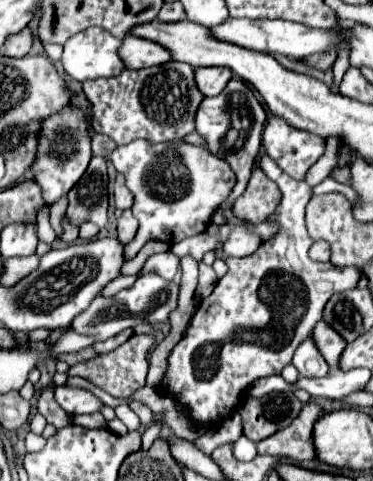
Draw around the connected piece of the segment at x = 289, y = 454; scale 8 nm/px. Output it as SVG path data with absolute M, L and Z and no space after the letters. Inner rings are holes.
M317 401L303 405L299 417L285 429L279 429L271 437L257 443L259 455L283 457L291 461L307 461L315 457L313 449L313 423L323 415Z

